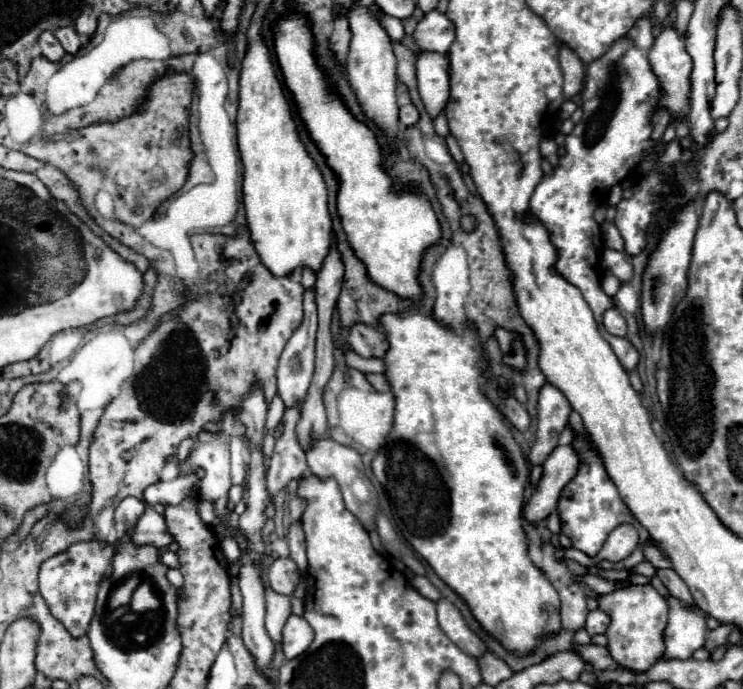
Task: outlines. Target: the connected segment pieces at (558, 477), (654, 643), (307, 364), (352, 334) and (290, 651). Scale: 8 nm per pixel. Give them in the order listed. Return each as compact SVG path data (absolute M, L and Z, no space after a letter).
M571 445L555 447L555 451L543 463L543 477L531 495L531 503L527 501L523 509L523 517L533 523L541 525L557 507L561 489L575 477L579 467L579 457Z
M651 584L631 585L617 589L613 593L599 595L597 601L599 601L599 609L605 611L611 619L611 623L605 631L607 649L611 653L611 657L619 665L623 665L635 673L643 673L649 667L653 667L665 651L663 629L667 625L667 611L669 611L667 601Z
M307 289L305 291L305 317L301 327L291 335L291 339L287 341L281 359L279 359L279 367L277 367L277 387L279 387L279 397L283 399L285 407L299 407L307 395L311 377L313 377L313 367L315 367L315 333L317 333L317 303L315 303L315 289Z
M353 325L349 329L347 337L351 349L361 357L377 357L383 359L383 355L389 349L387 335L379 329L369 329L369 325Z
M291 615L283 629L283 653L287 659L301 655L313 641L313 629L303 617Z

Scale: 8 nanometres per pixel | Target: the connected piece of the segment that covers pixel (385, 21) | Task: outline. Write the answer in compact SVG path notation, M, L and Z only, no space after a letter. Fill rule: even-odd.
M381 15L379 17L379 23L381 23L381 27L387 31L387 35L393 39L393 41L401 41L403 39L403 25L401 25L401 21L399 19L395 19L395 17L389 17L389 15Z

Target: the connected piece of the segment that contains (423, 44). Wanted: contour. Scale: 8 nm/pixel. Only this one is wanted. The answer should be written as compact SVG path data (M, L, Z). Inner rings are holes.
M439 11L427 13L413 31L413 41L419 47L419 51L437 51L441 55L447 55L453 39L455 39L453 23L447 19L447 15Z

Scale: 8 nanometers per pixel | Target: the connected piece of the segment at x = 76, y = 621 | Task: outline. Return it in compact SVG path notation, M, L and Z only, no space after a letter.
M99 541L89 543L77 543L65 549L65 553L53 555L41 565L39 571L39 589L45 597L51 613L73 633L75 637L81 637L87 633L87 627L95 613L95 599L99 583L103 581L105 573L109 573L109 561L115 553L115 543L101 545Z

